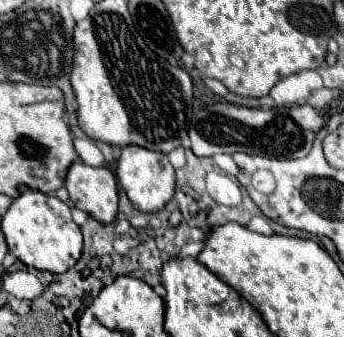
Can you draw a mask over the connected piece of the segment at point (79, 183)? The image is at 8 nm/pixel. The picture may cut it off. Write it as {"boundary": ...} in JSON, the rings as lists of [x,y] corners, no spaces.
{"boundary":[[[77,160],[69,166],[65,188],[77,208],[89,212],[95,220],[111,224],[117,216],[117,180],[105,166],[87,166]]]}

